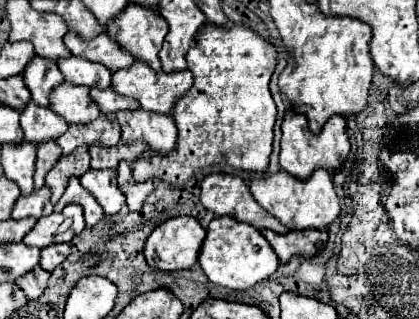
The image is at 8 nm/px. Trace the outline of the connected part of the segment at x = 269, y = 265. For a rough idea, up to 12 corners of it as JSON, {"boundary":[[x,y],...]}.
{"boundary":[[210,221],[198,263],[212,283],[246,291],[280,265],[258,229]]}

